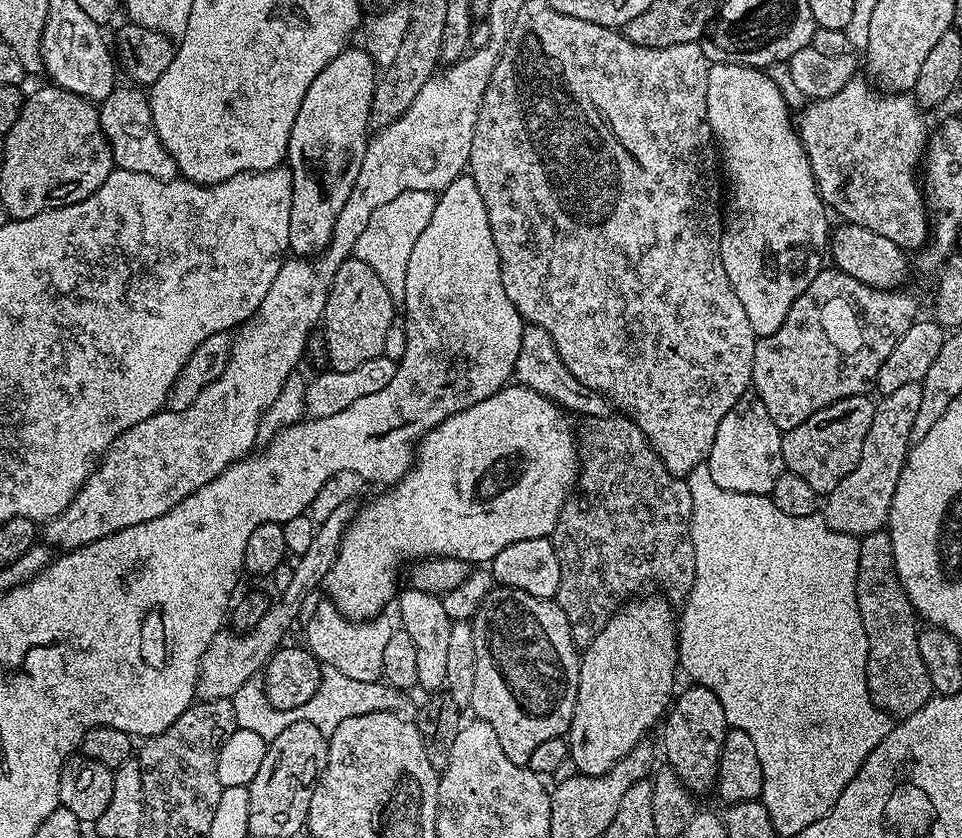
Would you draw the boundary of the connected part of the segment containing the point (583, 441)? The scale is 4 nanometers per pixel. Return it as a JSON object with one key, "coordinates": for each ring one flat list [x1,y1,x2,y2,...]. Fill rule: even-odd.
{"coordinates":[[623,414,615,415,616,416,592,416,581,428,579,425,578,487,562,506,562,510,558,514,556,529,553,530,550,537,554,550,558,554,558,562,560,563,560,581,558,582,558,590,556,591,554,599,558,607,562,610,562,614,566,614,566,622,570,622,572,637,577,646,587,646,602,630,602,626,606,626,606,622,610,622,612,615,615,614,619,608,623,608,624,605,637,594,643,593,645,589,647,589,644,588,647,584,657,584,657,586,661,588,657,589,659,589,669,601,680,602,687,597,688,591,694,586,694,578,696,577,696,559,694,558,694,542,692,541,692,499,690,498,688,481,685,477,674,475,674,473,665,466,662,458,658,458,654,446,652,446,646,438,646,434,642,434,642,430,635,422,629,420,628,417]]}

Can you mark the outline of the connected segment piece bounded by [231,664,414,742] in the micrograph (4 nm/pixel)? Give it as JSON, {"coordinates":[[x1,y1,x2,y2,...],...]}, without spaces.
{"coordinates":[[325,664,321,667,318,690,314,692,310,701,304,702,302,706,292,707,289,711,274,707,265,693,263,681,258,678,246,682,245,686,235,692,231,701,237,727,251,730,267,742,282,734,283,730,292,726,294,722,310,722,329,736,338,728,339,723,368,712,398,712,407,715,414,708,408,696,409,693,405,689,398,689,387,681,361,682,342,674,334,666]]}

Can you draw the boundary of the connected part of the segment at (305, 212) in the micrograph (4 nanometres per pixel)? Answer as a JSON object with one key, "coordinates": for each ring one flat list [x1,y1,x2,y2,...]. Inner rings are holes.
{"coordinates":[[349,46,339,52,310,82,294,130,290,130,286,167,292,174,289,249,297,257,311,258,323,252,334,234,334,222,354,190,362,158,368,149,372,95,378,79,378,64,363,47]]}

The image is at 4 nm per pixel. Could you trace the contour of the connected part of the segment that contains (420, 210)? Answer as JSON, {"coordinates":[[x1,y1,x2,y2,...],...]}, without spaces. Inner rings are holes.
{"coordinates":[[410,190,406,194,398,194,394,202,386,202,386,206,378,206,366,222,366,230,358,237,355,259,366,262,378,278,382,278,382,286,390,294,393,302,403,301,406,294,406,265,410,262,410,253,414,250,422,230,430,223,430,214,434,214,437,193]]}

